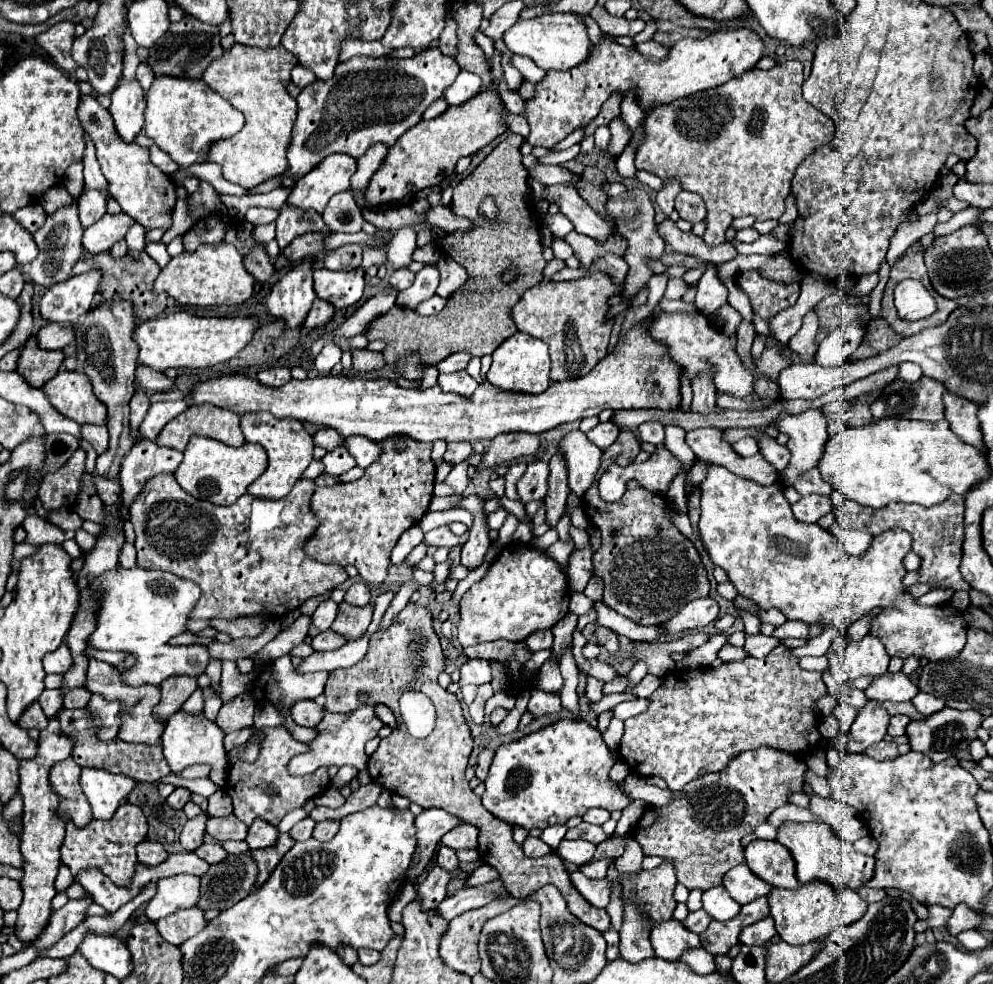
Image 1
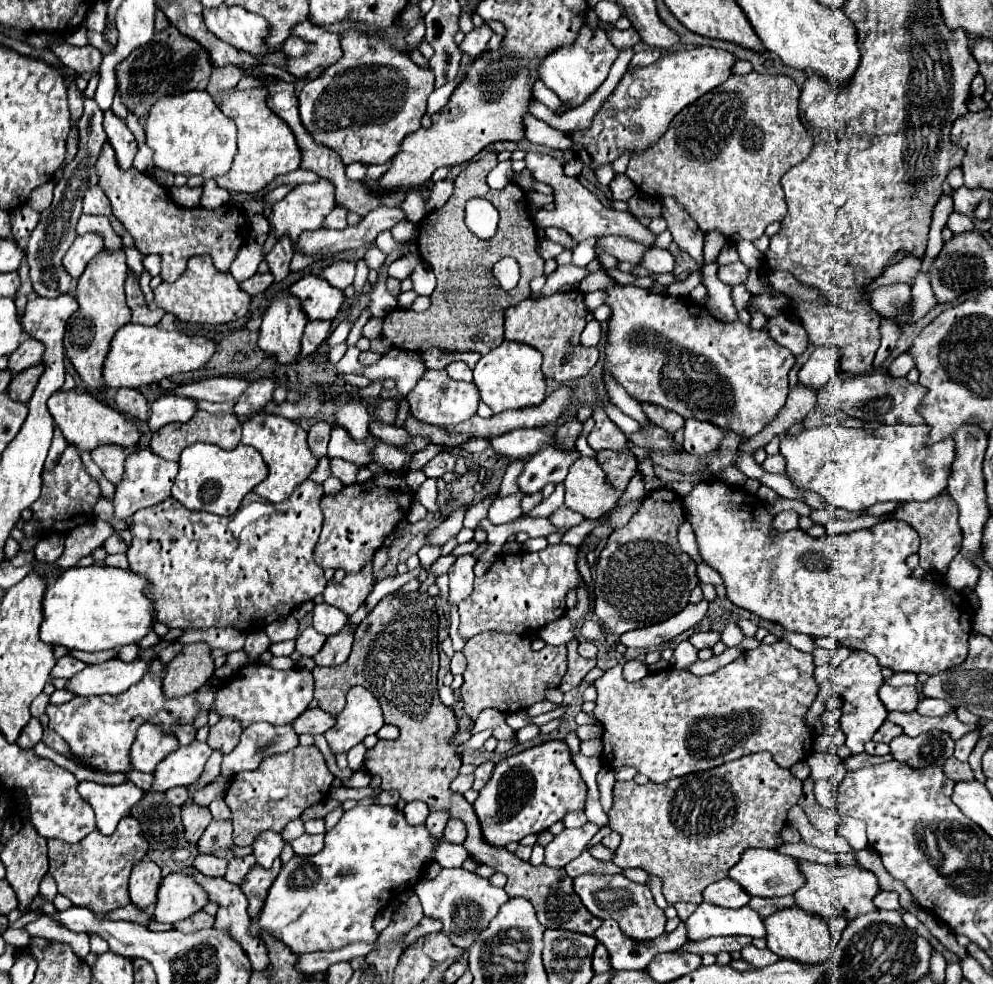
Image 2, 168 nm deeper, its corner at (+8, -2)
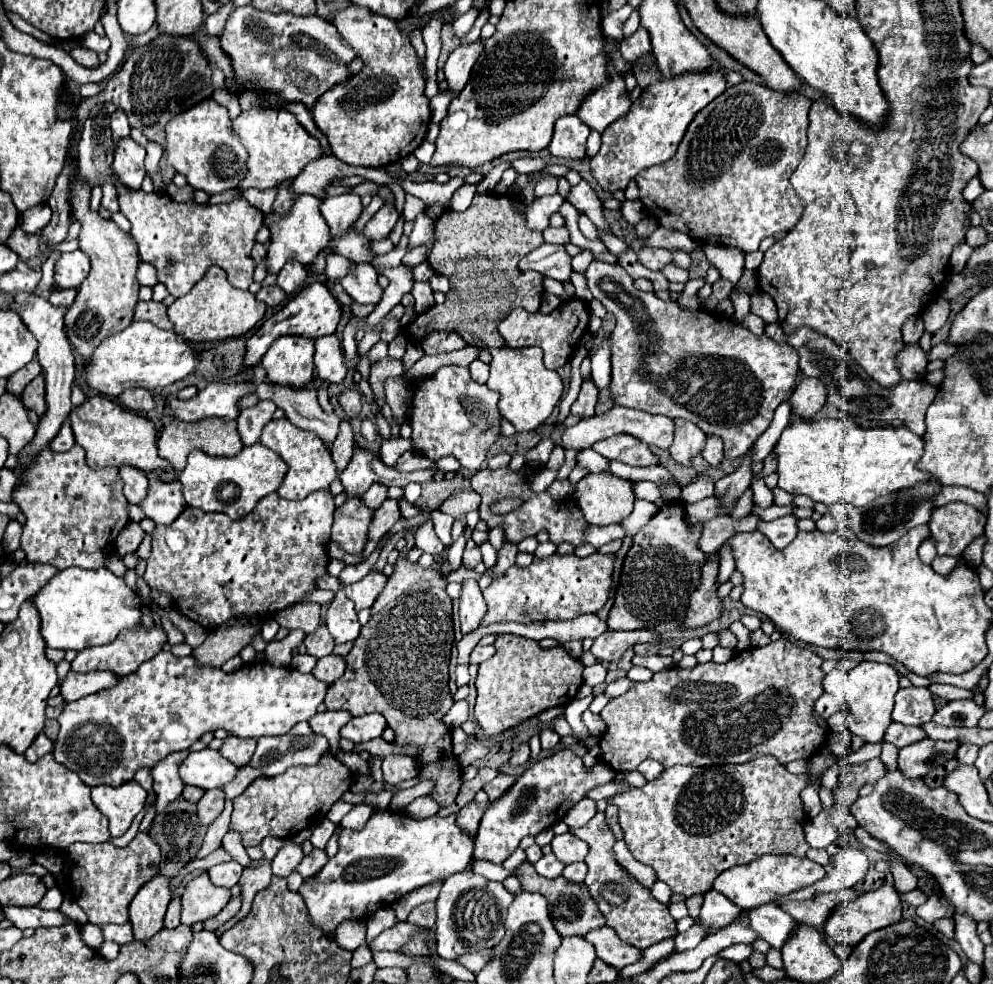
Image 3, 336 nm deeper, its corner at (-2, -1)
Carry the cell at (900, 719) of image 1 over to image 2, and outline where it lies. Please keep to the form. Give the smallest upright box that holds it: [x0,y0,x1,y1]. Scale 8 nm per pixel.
[873,721,903,743]

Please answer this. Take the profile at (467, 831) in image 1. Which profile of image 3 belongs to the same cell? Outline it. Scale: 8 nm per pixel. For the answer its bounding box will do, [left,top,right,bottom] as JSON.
[457,802,485,838]

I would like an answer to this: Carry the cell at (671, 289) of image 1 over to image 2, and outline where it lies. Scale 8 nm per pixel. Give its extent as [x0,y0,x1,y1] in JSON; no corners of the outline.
[579,270,616,293]

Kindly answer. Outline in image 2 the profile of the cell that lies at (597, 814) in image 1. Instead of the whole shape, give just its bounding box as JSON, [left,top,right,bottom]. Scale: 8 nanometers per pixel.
[563,811,587,827]

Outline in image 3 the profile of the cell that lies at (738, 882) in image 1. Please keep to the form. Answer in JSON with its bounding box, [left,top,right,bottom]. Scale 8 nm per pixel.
[699,890,741,926]

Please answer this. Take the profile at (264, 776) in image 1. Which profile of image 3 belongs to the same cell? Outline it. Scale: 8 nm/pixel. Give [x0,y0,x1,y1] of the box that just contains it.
[233,752,351,846]

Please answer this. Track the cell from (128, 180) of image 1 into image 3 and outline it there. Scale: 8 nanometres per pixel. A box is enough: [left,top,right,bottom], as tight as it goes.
[113,178,265,298]

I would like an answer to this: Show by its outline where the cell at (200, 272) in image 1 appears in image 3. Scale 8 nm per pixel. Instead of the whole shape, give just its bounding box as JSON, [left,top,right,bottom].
[167,266,267,342]

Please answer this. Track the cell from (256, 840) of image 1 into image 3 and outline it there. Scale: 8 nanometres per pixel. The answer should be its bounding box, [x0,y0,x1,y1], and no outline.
[271,838,303,878]

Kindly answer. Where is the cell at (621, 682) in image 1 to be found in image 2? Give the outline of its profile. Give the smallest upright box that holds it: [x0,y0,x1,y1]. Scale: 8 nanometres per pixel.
[623,661,649,681]

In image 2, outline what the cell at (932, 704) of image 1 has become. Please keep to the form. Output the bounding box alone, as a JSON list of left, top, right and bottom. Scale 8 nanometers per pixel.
[917,699,955,717]

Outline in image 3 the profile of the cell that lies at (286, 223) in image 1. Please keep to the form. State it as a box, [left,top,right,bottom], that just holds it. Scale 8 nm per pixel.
[277,260,307,294]

